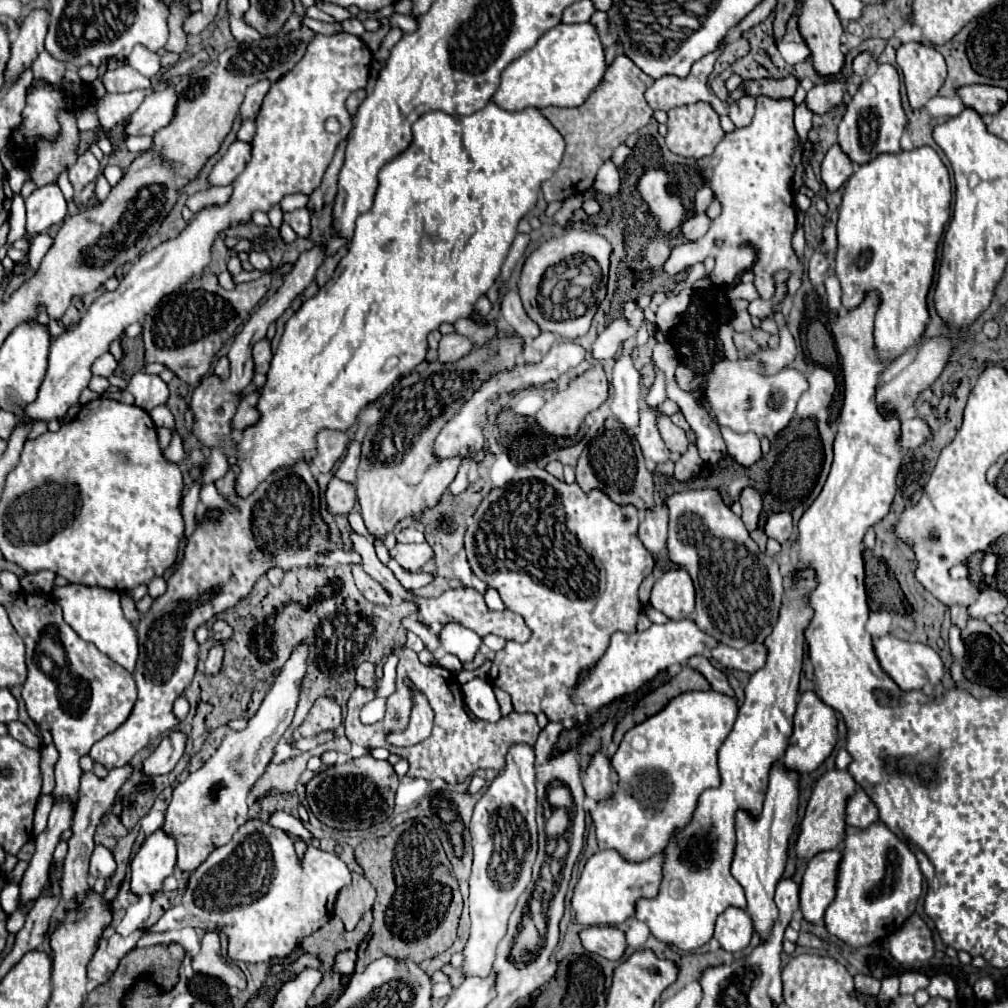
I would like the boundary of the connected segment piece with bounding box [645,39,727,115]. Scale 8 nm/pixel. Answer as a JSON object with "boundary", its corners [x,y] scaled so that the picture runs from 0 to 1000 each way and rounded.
{"boundary":[[[721,39],[715,41],[715,45],[701,53],[697,59],[693,59],[691,63],[688,63],[686,72],[682,76],[672,76],[672,74],[662,74],[652,78],[642,90],[640,90],[640,98],[644,102],[646,108],[658,108],[664,110],[668,106],[674,104],[682,104],[689,100],[701,100],[705,102],[705,106],[713,112],[719,114],[721,106],[709,96],[709,92],[705,88],[701,88],[701,76],[707,70],[707,63],[713,57],[713,53],[717,51]]]}

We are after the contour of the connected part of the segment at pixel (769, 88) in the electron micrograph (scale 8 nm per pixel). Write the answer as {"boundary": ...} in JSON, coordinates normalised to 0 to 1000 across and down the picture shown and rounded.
{"boundary":[[[781,74],[777,78],[745,78],[745,80],[737,80],[737,84],[739,84],[739,92],[747,96],[751,94],[787,96],[793,84],[793,78],[789,74]]]}

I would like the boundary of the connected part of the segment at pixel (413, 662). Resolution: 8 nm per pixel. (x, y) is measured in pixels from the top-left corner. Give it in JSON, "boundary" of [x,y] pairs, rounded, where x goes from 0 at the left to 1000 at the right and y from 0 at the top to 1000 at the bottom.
{"boundary":[[[400,644],[396,648],[396,660],[394,660],[394,686],[386,691],[392,691],[392,701],[402,697],[406,699],[406,686],[400,678],[402,672],[408,672],[408,676],[424,689],[430,705],[432,705],[432,719],[428,729],[410,739],[410,741],[390,741],[382,737],[380,729],[384,725],[382,717],[376,717],[376,741],[382,741],[386,747],[392,747],[400,753],[406,755],[406,771],[420,771],[424,775],[438,771],[443,777],[457,777],[461,775],[469,765],[473,763],[489,763],[497,765],[501,761],[501,749],[511,737],[521,737],[525,741],[531,739],[535,731],[535,719],[529,707],[505,707],[497,711],[493,717],[483,717],[475,713],[467,713],[461,705],[459,691],[457,691],[457,682],[451,674],[451,670],[438,660],[418,660],[414,654],[414,648]]]}

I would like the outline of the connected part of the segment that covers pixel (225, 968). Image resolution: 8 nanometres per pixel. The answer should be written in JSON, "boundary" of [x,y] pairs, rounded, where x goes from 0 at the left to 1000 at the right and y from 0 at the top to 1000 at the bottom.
{"boundary":[[[203,926],[199,932],[199,943],[191,949],[191,961],[201,967],[209,967],[225,975],[227,979],[243,981],[245,973],[239,961],[231,959],[219,949],[219,939],[217,939],[217,928],[215,926]]]}

